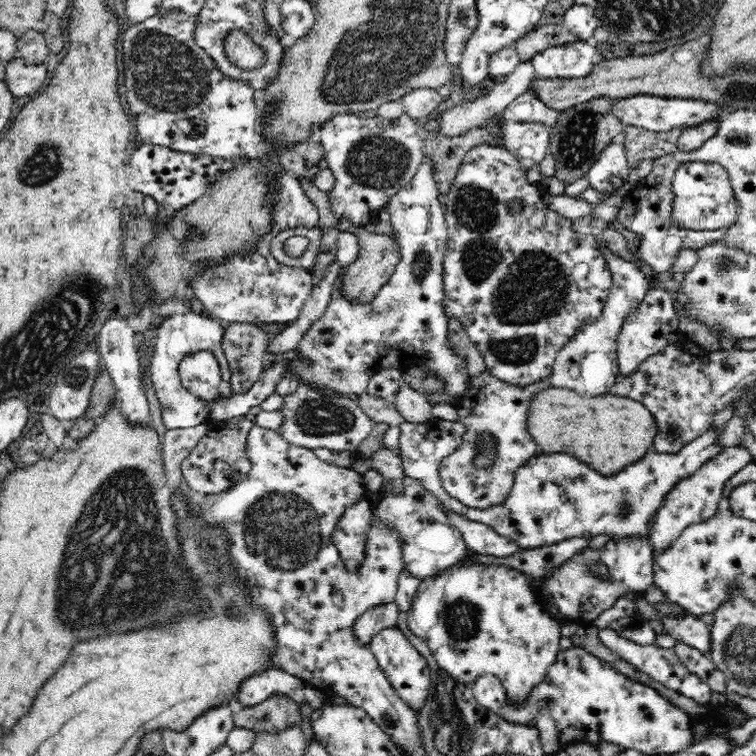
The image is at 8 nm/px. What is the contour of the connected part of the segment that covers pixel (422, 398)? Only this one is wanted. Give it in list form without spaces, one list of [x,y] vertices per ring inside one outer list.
[[[402,384],[395,396],[395,402],[400,414],[408,422],[424,423],[431,420],[431,408],[426,394],[412,388],[408,384]]]

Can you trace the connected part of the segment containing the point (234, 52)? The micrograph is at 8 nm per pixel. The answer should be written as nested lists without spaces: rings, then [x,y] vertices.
[[[231,31],[224,40],[224,53],[240,68],[259,67],[265,54],[246,31]]]

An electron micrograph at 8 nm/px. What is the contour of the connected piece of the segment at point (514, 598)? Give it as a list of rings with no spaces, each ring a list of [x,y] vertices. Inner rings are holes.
[[[464,558],[464,560],[450,565],[438,574],[425,578],[419,584],[416,598],[413,599],[412,606],[407,612],[406,620],[408,629],[418,636],[418,638],[422,638],[422,640],[426,642],[432,656],[434,656],[434,660],[436,660],[436,664],[438,664],[439,668],[444,670],[444,672],[447,672],[449,676],[452,677],[452,680],[466,686],[466,684],[472,685],[482,674],[494,674],[494,676],[497,676],[497,678],[502,681],[504,688],[506,688],[509,701],[512,701],[513,704],[521,705],[524,704],[525,700],[528,700],[527,696],[531,688],[544,680],[547,670],[556,662],[556,656],[558,656],[561,651],[560,638],[562,638],[562,635],[560,635],[560,627],[562,623],[554,619],[545,605],[542,604],[538,593],[534,592],[532,584],[528,583],[527,575],[523,571],[508,567],[508,565],[499,565],[496,563],[467,564],[467,560]]]

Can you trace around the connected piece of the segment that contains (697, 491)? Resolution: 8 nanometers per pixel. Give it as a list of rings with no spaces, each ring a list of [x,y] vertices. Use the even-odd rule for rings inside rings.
[[[742,445],[731,446],[726,448],[724,452],[720,452],[716,459],[704,464],[704,467],[700,468],[696,474],[692,474],[692,476],[688,476],[687,480],[676,484],[676,487],[672,488],[665,499],[663,507],[656,514],[651,536],[648,536],[653,554],[668,548],[689,524],[698,524],[700,521],[708,520],[708,517],[714,516],[726,481],[753,461],[754,459],[746,447]]]

